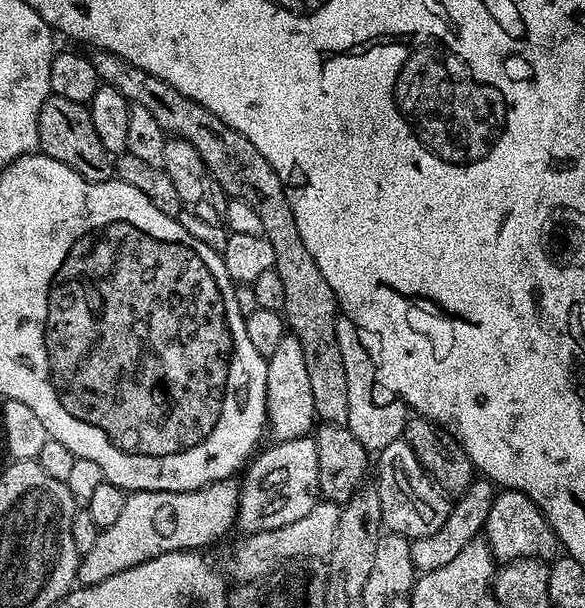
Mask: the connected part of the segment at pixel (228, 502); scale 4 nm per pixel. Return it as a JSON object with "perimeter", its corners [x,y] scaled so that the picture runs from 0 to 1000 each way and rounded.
{"perimeter":[[[376,789],[356,794],[352,799],[325,803],[326,806],[232,806],[219,811],[214,822],[214,836],[205,842],[197,860],[186,862],[186,868],[171,872],[164,893],[152,908],[135,919],[133,962],[154,967],[183,957],[186,947],[210,944],[214,934],[238,931],[248,921],[277,918],[282,911],[294,911],[299,905],[323,905],[340,908],[345,898],[368,891],[393,865],[403,863],[409,850],[409,809],[410,794]]]}

